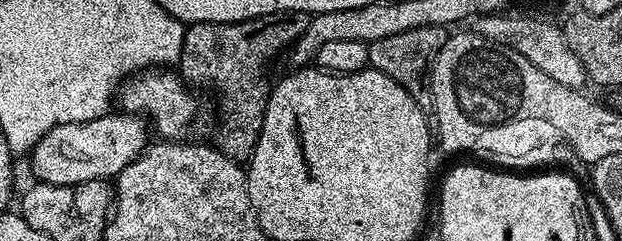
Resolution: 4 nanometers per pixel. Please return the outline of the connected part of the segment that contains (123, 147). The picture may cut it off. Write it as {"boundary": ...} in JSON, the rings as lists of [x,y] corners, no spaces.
{"boundary":[[[111,111],[105,117],[84,123],[64,123],[52,127],[29,154],[39,182],[48,185],[79,185],[85,181],[106,181],[117,178],[128,163],[142,156],[147,148],[148,125],[141,116],[125,111]]]}

